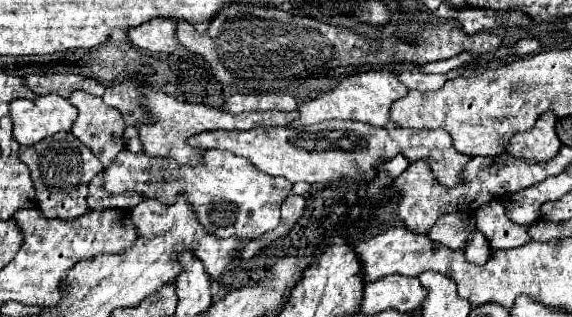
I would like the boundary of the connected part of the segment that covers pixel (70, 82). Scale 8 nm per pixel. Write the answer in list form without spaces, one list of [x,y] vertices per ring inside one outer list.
[[[31,74],[25,76],[25,84],[35,94],[57,94],[57,96],[71,96],[77,90],[103,96],[105,86],[95,78],[85,78],[81,74]]]

